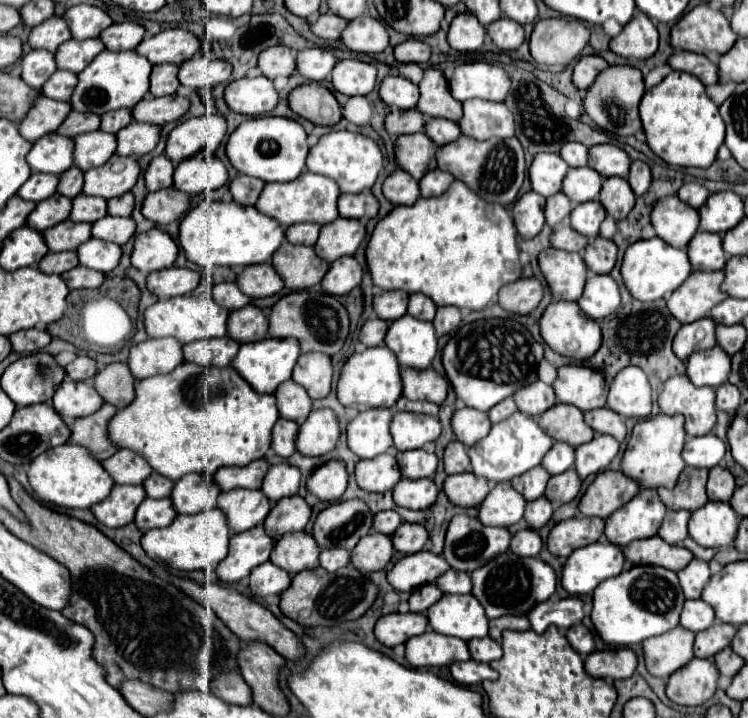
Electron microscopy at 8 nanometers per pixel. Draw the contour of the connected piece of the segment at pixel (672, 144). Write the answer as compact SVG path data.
M672 70L658 86L650 88L642 96L640 118L648 146L664 162L674 166L708 168L724 142L724 120L718 106L706 94L704 84L686 72Z

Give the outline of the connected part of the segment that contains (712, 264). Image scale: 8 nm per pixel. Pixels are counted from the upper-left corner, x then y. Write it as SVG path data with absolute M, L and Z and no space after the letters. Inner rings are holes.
M698 230L694 234L694 238L690 240L688 256L690 256L692 268L704 270L704 272L722 270L726 266L726 260L728 260L728 256L722 248L720 234L704 232L704 230Z

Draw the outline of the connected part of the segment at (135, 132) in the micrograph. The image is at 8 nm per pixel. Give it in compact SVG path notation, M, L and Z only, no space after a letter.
M132 122L122 132L116 134L118 148L116 152L122 156L144 156L152 152L160 140L160 126L144 124L144 122Z

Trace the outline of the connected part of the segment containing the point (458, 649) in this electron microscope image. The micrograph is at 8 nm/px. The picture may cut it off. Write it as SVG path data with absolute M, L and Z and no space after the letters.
M428 630L406 642L406 660L414 668L450 666L454 662L470 660L470 650L468 644L460 638Z

